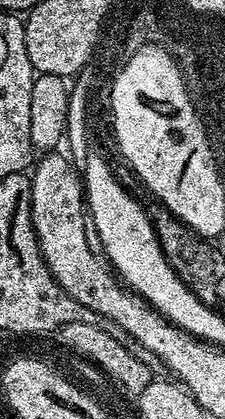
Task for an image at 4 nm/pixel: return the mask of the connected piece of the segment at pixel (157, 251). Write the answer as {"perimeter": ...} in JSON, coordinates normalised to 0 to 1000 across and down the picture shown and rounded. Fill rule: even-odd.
{"perimeter":[[[484,294],[431,320],[427,334],[396,339],[364,430],[382,442],[382,496],[400,508],[404,542],[422,561],[427,554],[444,561],[440,589],[493,621],[547,675],[796,783],[876,807],[916,797],[916,783],[871,783],[871,764],[844,764],[844,735],[818,735],[818,687],[738,640],[738,630],[756,630],[756,611],[738,611],[747,601],[693,539],[702,501],[738,501],[791,520],[804,520],[800,506],[782,506],[782,496],[764,496],[764,487],[747,487],[747,477],[729,477],[658,430],[640,430],[640,411],[587,391],[587,372],[569,372],[569,363],[551,363],[551,344],[533,344],[533,305]],[[533,406],[560,406],[587,439],[551,434]]]}

